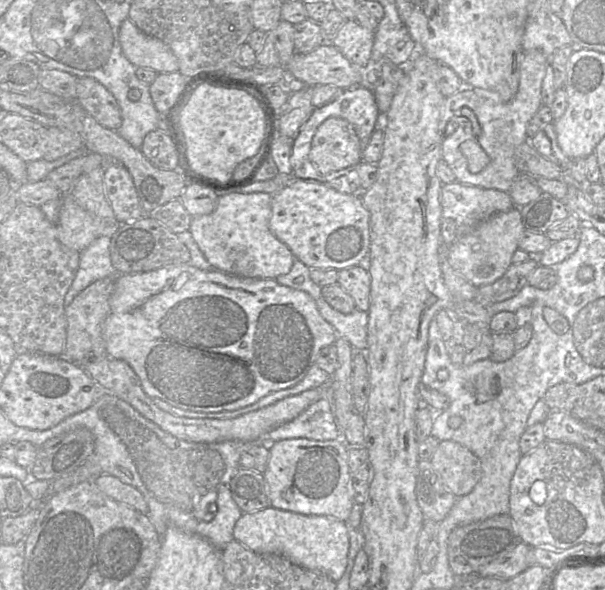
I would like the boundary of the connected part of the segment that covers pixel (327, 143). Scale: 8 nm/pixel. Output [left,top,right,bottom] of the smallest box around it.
[309,117,363,174]

